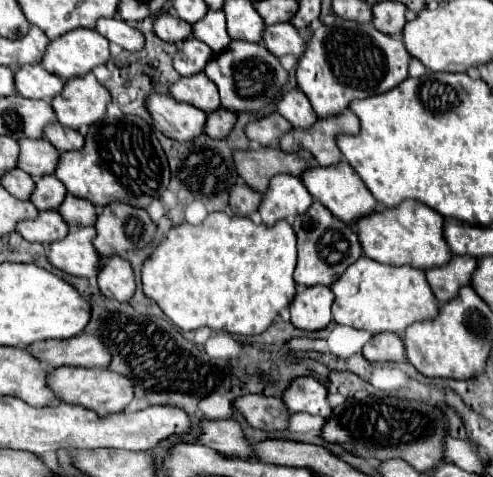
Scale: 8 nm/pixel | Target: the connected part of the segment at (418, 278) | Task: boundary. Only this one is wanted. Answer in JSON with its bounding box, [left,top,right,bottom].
[330,256,438,334]

